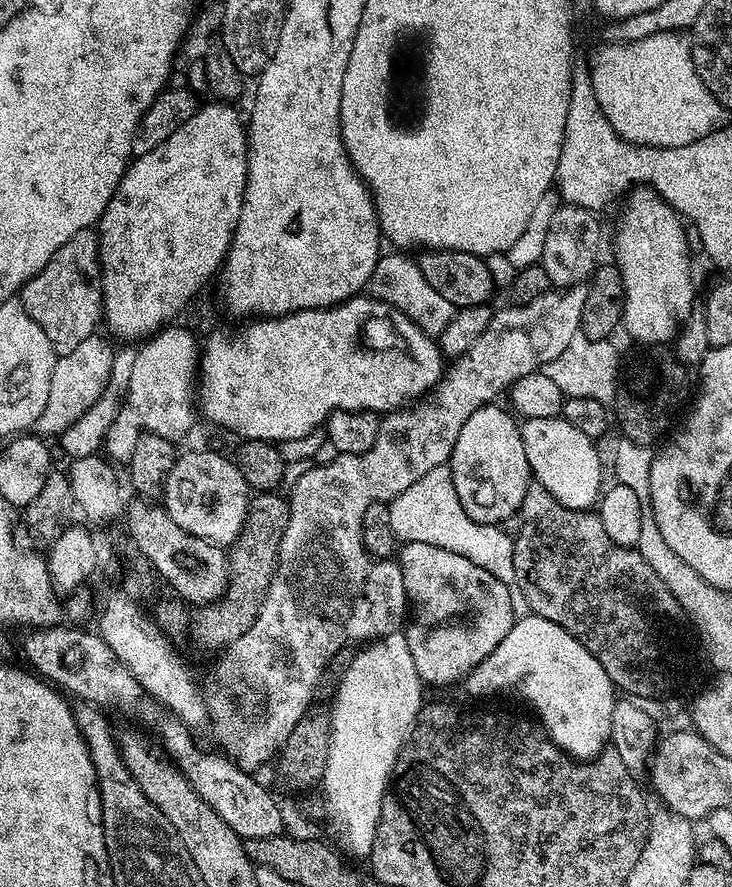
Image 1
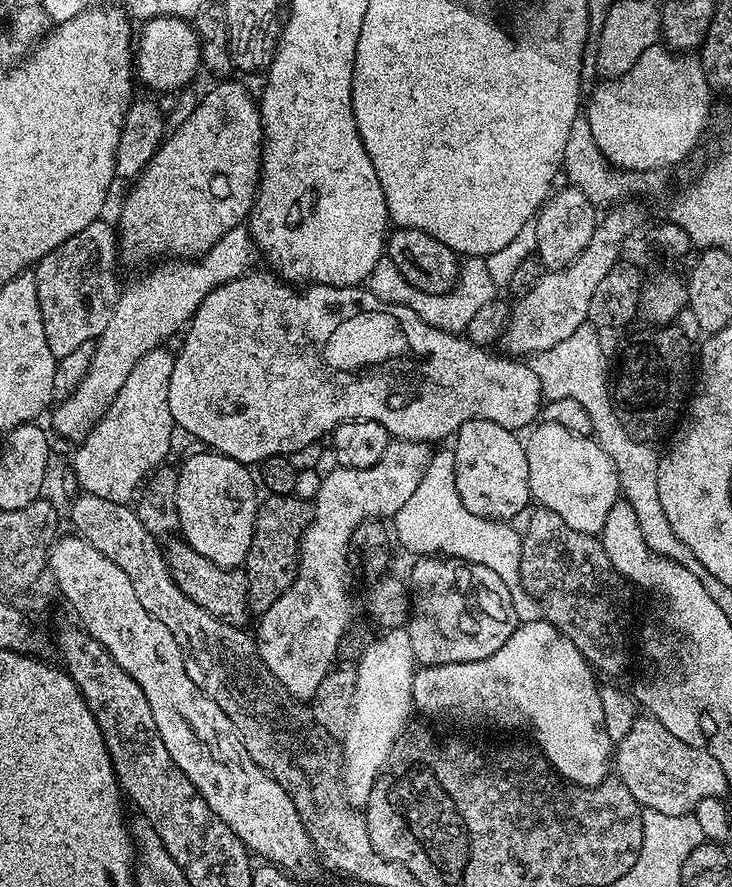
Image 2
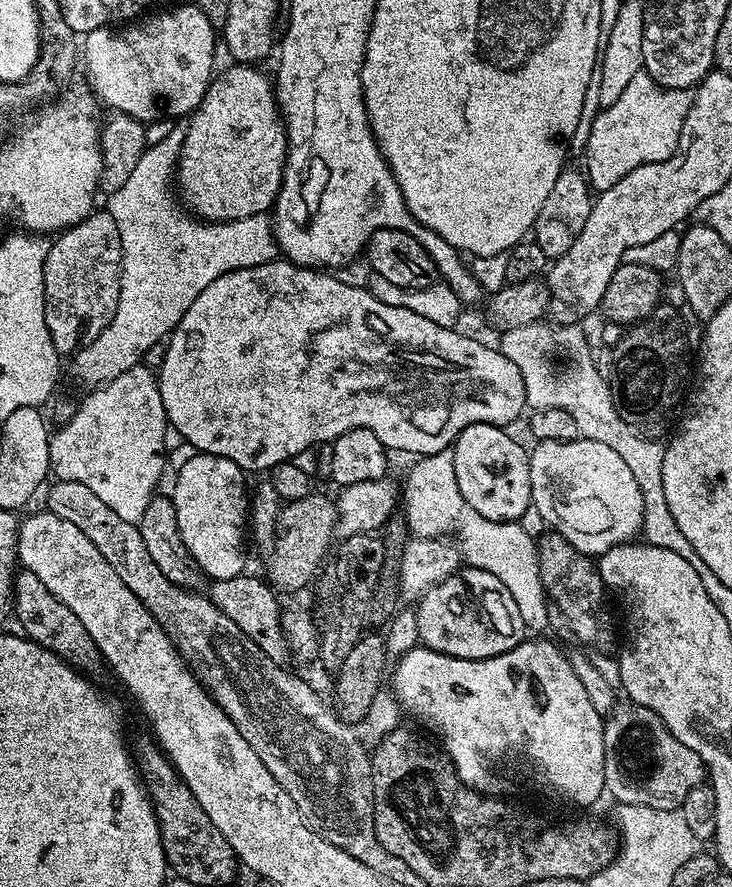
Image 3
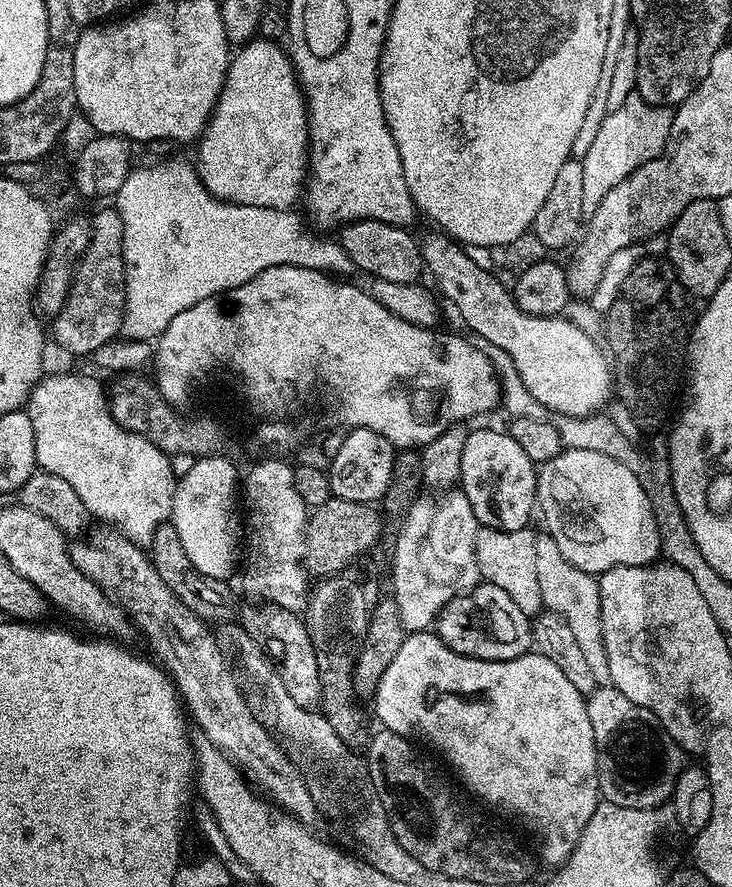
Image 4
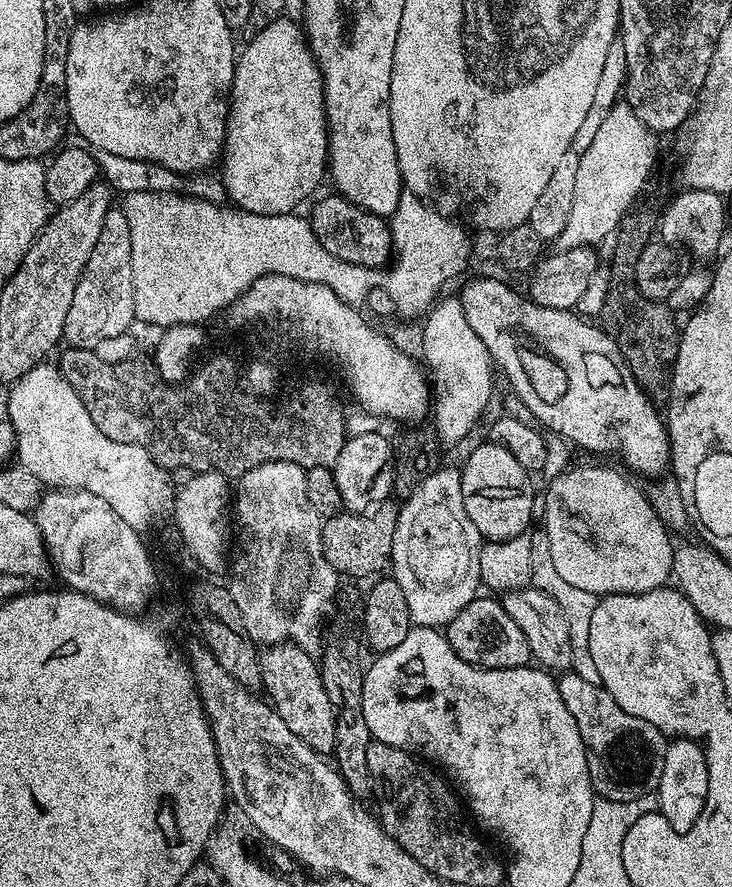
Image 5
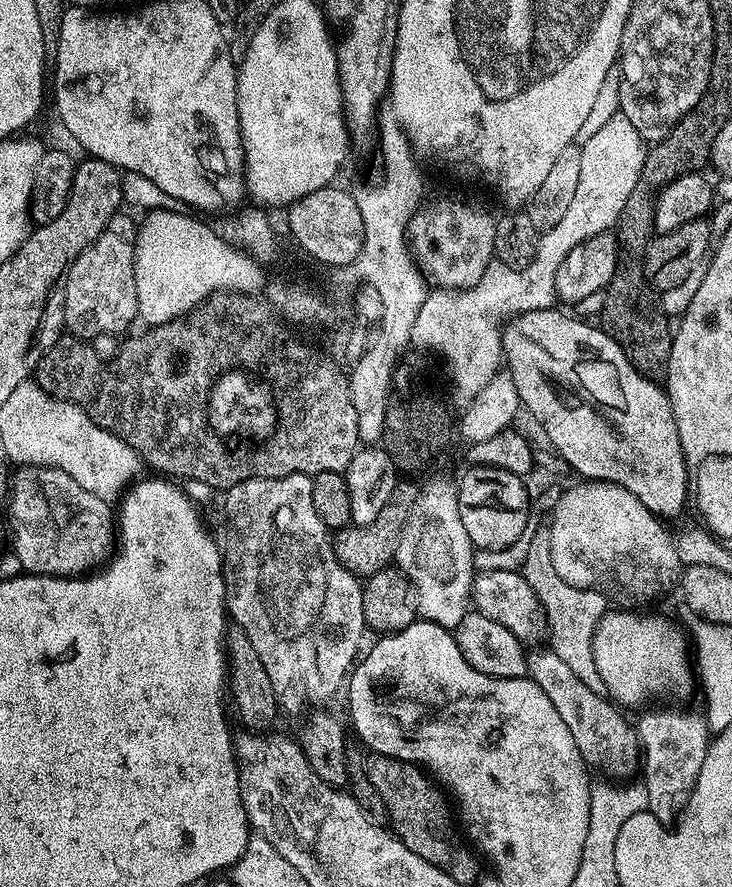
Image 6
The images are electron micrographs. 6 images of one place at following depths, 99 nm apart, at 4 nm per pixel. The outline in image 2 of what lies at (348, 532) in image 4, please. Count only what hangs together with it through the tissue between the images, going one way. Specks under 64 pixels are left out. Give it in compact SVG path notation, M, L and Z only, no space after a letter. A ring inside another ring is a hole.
M265 495L256 509L256 533L250 542L242 568L248 573L248 607L263 614L294 582L296 564L300 560L300 536L312 520L309 501L291 496Z

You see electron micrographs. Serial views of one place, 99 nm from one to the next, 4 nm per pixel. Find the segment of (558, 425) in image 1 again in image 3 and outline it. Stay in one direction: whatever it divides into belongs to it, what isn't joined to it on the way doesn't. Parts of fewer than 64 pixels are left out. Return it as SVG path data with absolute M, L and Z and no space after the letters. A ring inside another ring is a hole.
M542 440L535 445L536 449L531 449L528 458L528 469L530 470L530 486L532 487L531 507L537 512L542 519L548 523L547 527L551 531L557 532L562 538L566 538L570 542L570 546L574 546L574 550L578 550L582 554L593 558L599 558L606 550L610 550L619 544L627 544L635 541L642 532L642 490L638 490L638 481L635 480L634 474L630 474L630 470L626 467L626 462L622 462L622 457L615 450L610 450L610 446L606 446L606 442L601 440Z

